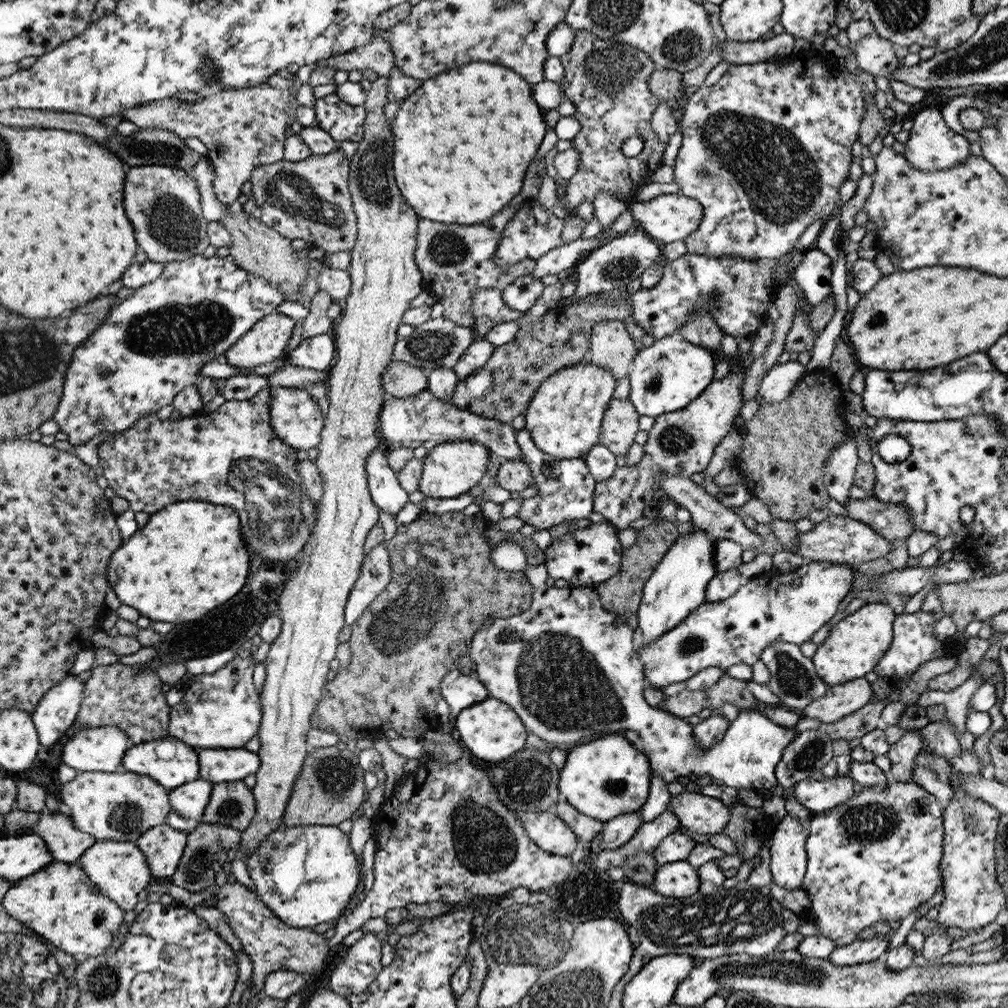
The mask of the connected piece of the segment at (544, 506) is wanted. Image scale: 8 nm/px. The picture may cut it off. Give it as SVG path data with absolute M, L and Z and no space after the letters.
M525 428L516 432L516 440L522 451L521 458L534 471L534 482L538 489L536 496L522 500L517 515L525 524L531 524L536 531L549 530L551 526L560 524L564 520L588 518L593 512L596 480L590 474L585 460L583 458L560 460L542 452L534 445Z

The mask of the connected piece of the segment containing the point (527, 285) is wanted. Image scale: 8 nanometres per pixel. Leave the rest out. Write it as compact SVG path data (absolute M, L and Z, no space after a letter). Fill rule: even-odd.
M524 275L516 279L502 290L502 301L508 305L508 309L526 313L538 302L546 285L530 275Z

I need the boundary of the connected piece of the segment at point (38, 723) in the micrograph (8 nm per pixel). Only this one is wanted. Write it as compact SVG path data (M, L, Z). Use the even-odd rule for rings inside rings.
M77 676L64 678L58 686L50 688L38 701L31 714L35 728L44 746L52 746L64 736L62 730L74 725L84 693L84 683Z

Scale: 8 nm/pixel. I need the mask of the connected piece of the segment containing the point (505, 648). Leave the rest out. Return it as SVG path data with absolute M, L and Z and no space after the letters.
M544 563L539 564L538 566L527 565L524 573L533 589L531 606L528 607L522 614L494 619L493 623L489 627L480 627L471 638L472 648L470 651L470 659L472 666L474 667L476 678L482 681L484 686L487 686L488 693L491 694L490 697L509 704L518 716L522 718L522 722L527 726L529 733L536 734L536 736L539 736L542 740L549 742L546 743L546 748L548 748L552 743L566 743L570 744L569 746L572 747L574 745L586 744L587 742L606 735L613 735L614 733L623 734L624 732L633 731L639 738L639 742L637 744L641 746L642 751L646 751L648 753L648 758L651 758L653 762L652 767L658 774L660 774L660 778L666 786L668 786L671 782L685 784L685 780L687 780L691 772L694 772L694 774L698 776L697 778L701 778L701 776L710 776L712 779L711 784L732 787L736 790L756 790L764 797L769 796L770 792L778 786L778 779L776 779L774 772L776 764L778 764L778 761L782 756L784 747L789 745L798 735L800 735L800 733L797 734L793 728L782 727L774 723L759 711L740 711L738 717L736 717L736 719L730 723L730 726L728 726L727 732L722 737L722 740L718 744L715 744L712 748L709 748L709 750L703 750L703 748L695 742L695 738L693 737L694 735L692 735L692 732L695 731L694 726L690 723L687 724L680 717L676 717L668 712L665 712L662 708L652 707L647 703L643 693L646 689L650 689L651 685L647 680L646 668L644 668L642 662L640 662L638 650L634 650L632 642L632 633L634 629L628 625L628 622L621 616L618 616L616 613L608 610L608 608L604 608L604 604L602 604L602 601L600 600L599 593L595 591L593 586L582 586L578 588L570 586L566 588L556 588L555 586L550 587L546 583L549 574Z

